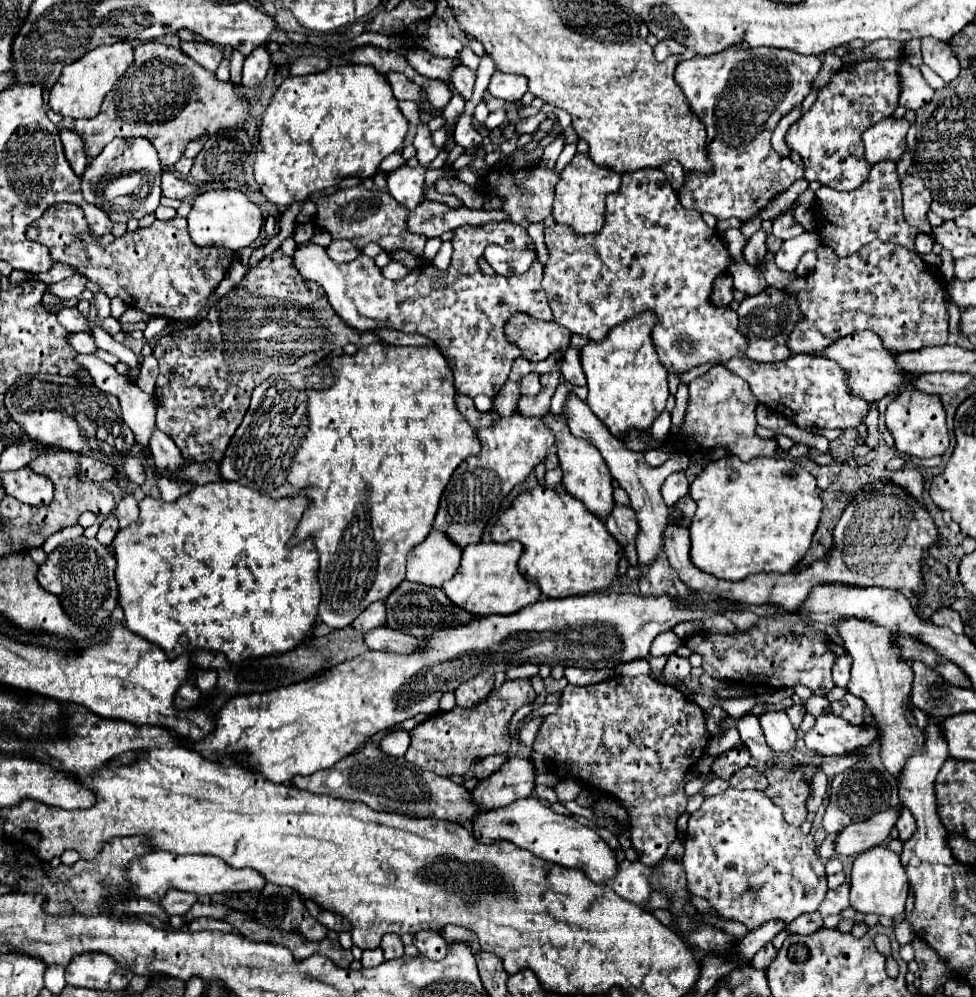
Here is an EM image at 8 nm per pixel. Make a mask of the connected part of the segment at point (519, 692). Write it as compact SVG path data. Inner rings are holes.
M514 679L504 681L500 689L492 691L488 699L474 707L454 707L450 711L438 711L430 715L424 723L410 731L410 747L404 755L410 763L434 771L436 775L464 775L468 767L486 755L506 755L512 745L512 735L508 731L508 723L512 715L522 705L532 705L536 701L536 691L532 689L530 679ZM426 741L426 743L422 743ZM488 741L488 745L486 745Z

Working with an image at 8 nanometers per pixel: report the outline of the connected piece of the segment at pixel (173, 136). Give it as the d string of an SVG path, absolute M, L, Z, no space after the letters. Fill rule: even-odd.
M148 41L134 49L134 63L106 95L100 113L92 119L76 119L72 131L82 137L88 159L98 157L114 137L144 137L156 147L162 167L170 167L182 159L190 141L244 123L248 109L232 83L218 81L216 73L194 63L178 47Z

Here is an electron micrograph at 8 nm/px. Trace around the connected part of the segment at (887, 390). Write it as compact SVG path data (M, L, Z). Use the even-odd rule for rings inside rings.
M858 331L846 339L840 339L838 343L822 351L822 357L842 363L844 371L848 371L850 375L850 389L854 391L854 395L862 395L862 399L866 401L880 401L886 395L898 395L906 387L906 383L914 379L912 373L896 367L896 353L888 351L874 331Z

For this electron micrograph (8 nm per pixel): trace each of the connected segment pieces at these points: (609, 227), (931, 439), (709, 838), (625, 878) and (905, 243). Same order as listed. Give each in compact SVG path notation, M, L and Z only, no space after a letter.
M640 169L632 177L630 173L622 175L622 187L614 203L606 203L604 225L598 233L578 235L570 227L554 223L544 229L544 245L548 249L548 263L544 267L542 287L554 311L554 321L570 333L578 333L590 341L604 341L612 327L642 311L654 311L658 323L652 327L650 337L668 373L680 377L692 367L706 363L718 365L734 357L744 357L748 339L738 329L738 313L710 303L712 281L726 273L730 263L722 237L702 221L700 213L684 209L678 203L676 191L660 169L654 173Z
M906 389L886 409L886 427L894 437L896 449L910 457L934 457L944 455L948 449L948 427L946 413L936 395L926 395L918 389Z
M726 789L720 795L708 797L698 811L690 815L686 831L686 853L682 865L692 895L708 899L708 903L724 917L740 921L750 929L758 929L766 921L794 921L798 915L818 909L828 893L824 863L816 853L812 835L804 835L800 827L786 823L782 809L774 805L762 791Z
M626 859L618 865L616 875L610 881L606 881L606 885L610 889L618 891L618 895L622 895L622 899L644 905L644 903L648 903L648 897L652 891L648 885L648 873L650 873L650 869L646 865L642 865L640 861Z
M882 161L878 163L878 167L872 167L868 179L854 191L840 193L830 187L820 187L816 191L816 223L822 243L834 247L836 255L842 257L852 255L872 239L890 241L906 249L914 249L914 239L918 233L904 221L896 163L890 161Z

